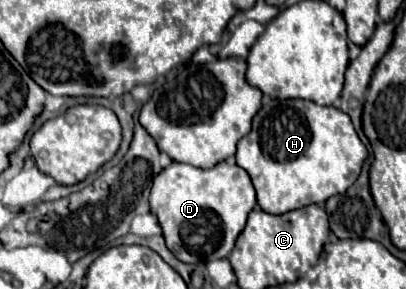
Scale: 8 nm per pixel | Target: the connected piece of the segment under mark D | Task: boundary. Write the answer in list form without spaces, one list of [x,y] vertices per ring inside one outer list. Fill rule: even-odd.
[[[171,162],[155,180],[151,186],[149,194],[150,209],[153,214],[157,214],[159,224],[163,228],[163,236],[167,240],[167,248],[187,264],[197,264],[197,262],[209,262],[209,260],[219,260],[227,258],[229,252],[235,246],[235,240],[239,232],[243,230],[249,212],[255,208],[255,188],[249,180],[249,174],[239,168],[237,164],[231,162],[219,162],[217,166],[203,170],[191,164],[179,164]]]

